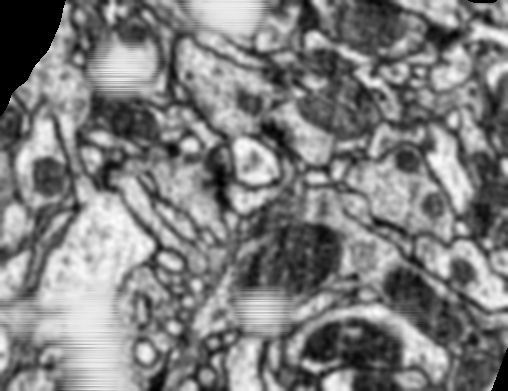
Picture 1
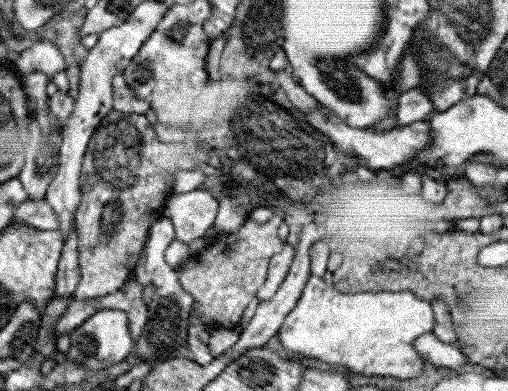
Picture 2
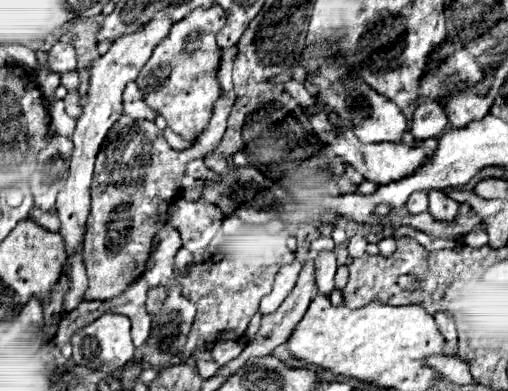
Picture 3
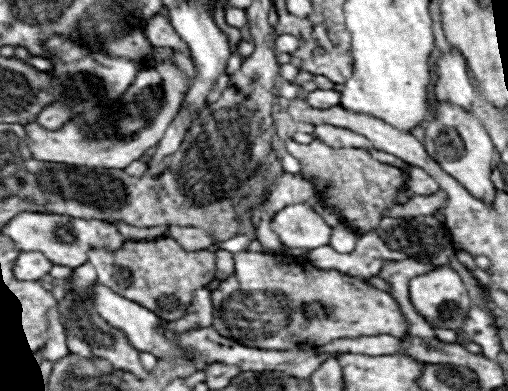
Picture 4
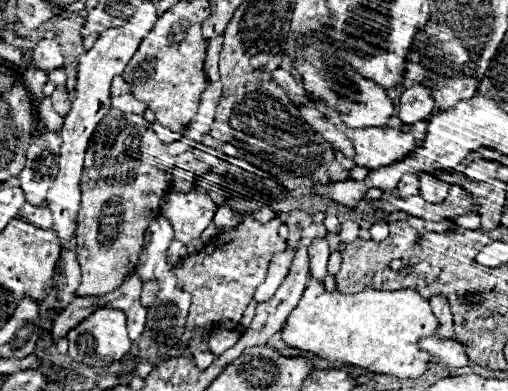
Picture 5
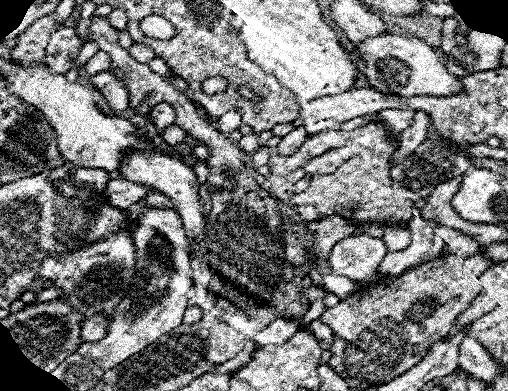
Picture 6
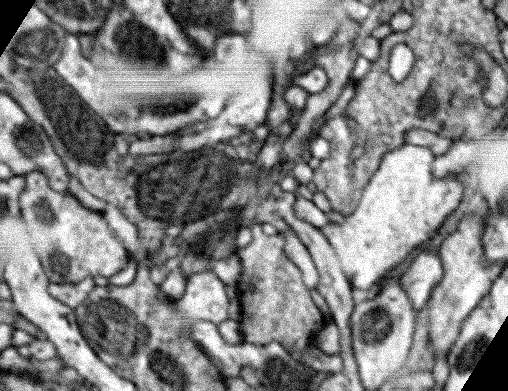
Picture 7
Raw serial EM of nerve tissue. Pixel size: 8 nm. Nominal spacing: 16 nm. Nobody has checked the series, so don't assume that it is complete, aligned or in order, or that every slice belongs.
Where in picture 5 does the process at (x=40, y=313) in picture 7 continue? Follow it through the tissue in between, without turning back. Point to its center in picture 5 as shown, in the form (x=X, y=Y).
(x=94, y=75)

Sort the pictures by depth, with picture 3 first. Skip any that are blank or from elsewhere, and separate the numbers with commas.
3, 5, 7, 2, 6, 4, 1

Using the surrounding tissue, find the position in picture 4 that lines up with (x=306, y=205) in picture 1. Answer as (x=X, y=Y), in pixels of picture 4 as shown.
(x=233, y=215)

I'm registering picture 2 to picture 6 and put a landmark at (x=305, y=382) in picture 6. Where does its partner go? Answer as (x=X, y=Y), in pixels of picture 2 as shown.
(x=150, y=86)

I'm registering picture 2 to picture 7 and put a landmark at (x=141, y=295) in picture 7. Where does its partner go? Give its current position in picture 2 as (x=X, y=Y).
(x=159, y=158)

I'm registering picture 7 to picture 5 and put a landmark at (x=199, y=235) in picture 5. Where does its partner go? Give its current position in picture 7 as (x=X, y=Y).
(x=227, y=302)

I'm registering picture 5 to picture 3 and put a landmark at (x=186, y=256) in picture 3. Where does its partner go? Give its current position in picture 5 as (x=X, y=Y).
(x=179, y=248)

